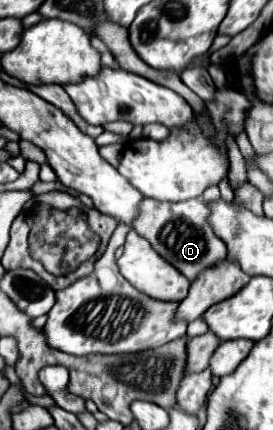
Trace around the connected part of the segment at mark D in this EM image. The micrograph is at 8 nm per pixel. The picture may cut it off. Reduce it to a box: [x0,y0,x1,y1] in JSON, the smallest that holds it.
[134,199,226,281]

